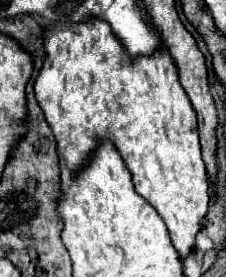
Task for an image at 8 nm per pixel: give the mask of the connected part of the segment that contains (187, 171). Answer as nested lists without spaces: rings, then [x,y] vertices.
[[[88,20],[86,24],[58,22],[44,32],[46,60],[34,82],[36,100],[54,132],[58,152],[64,156],[66,168],[76,176],[88,164],[92,152],[100,142],[108,140],[122,156],[126,168],[132,174],[136,192],[156,208],[168,226],[172,244],[184,260],[194,250],[196,234],[202,230],[202,220],[208,212],[208,176],[200,156],[196,112],[178,82],[178,72],[172,56],[162,46],[154,56],[140,56],[132,64],[124,46],[112,34],[110,26],[100,20]]]

